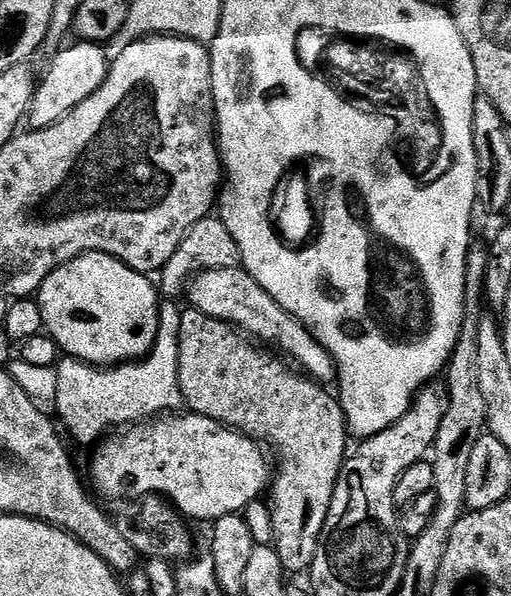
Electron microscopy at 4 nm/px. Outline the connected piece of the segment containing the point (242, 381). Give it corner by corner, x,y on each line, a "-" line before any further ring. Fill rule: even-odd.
182,310
181,315
178,377
184,406
190,412
206,415
217,423
224,423
254,441
270,443
281,454
281,464
278,467
276,464
275,474
267,488
267,502
273,526
272,546
276,547
279,561
283,561
286,572
308,572
315,561
337,479
350,450
351,432
345,422
340,402
335,398
334,392
332,395
329,389
317,380
294,369
280,354
258,345
233,324
207,317
202,311
198,315
189,315

